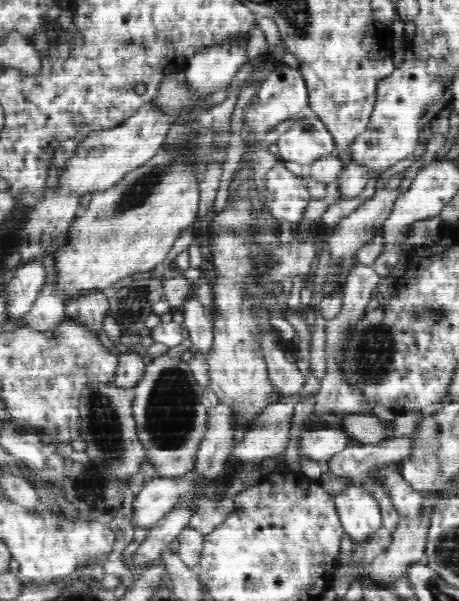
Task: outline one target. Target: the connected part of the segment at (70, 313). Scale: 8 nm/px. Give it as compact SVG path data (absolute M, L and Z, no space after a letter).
M103 291L89 292L78 295L77 298L66 299L66 318L78 321L98 335L102 328L104 318L109 310L110 301Z

